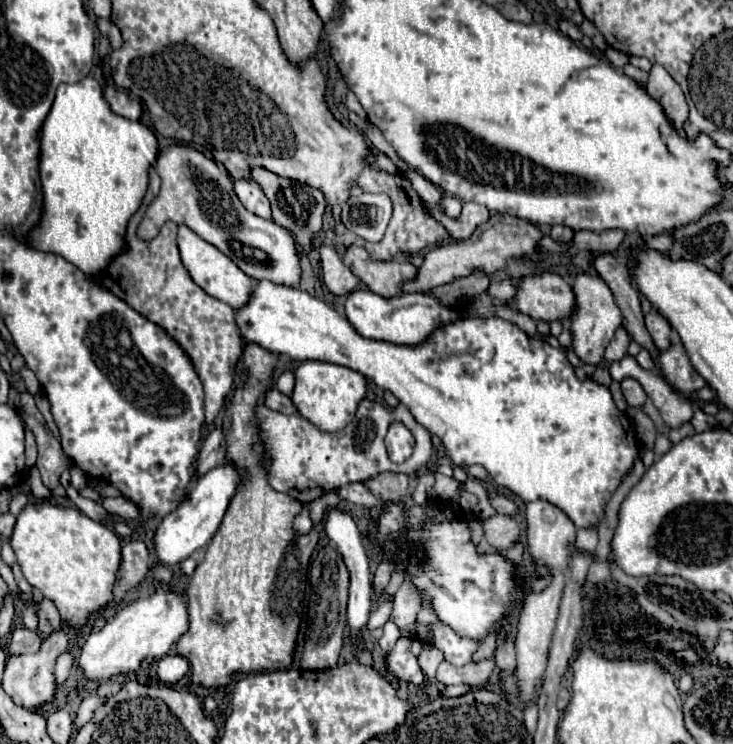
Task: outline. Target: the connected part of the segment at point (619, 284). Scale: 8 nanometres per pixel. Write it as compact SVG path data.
M604 253L604 255L596 257L594 267L596 267L598 275L610 287L610 291L612 291L612 295L614 295L614 299L622 311L622 315L626 319L626 331L642 349L646 349L652 355L652 361L656 363L660 351L654 347L650 333L644 327L644 315L640 311L638 291L632 285L628 265L620 259L616 259L612 253Z

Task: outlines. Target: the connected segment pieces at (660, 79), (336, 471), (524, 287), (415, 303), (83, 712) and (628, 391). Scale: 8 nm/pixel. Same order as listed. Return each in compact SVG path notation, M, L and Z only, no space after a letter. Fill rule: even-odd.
M662 65L652 67L646 93L660 103L660 107L662 107L662 111L666 111L666 117L670 119L672 127L678 133L682 133L684 123L688 119L688 105L684 101L682 89L678 87L678 83L668 75L668 71Z
M362 399L356 417L338 433L320 431L308 419L302 419L302 415L298 413L284 415L270 411L266 405L258 405L258 425L266 453L272 457L272 463L266 465L270 475L270 485L276 491L288 493L292 499L300 503L310 503L328 491L336 491L346 483L366 481L384 471L412 475L420 471L432 455L430 433L410 415L406 407L386 409L368 399ZM392 423L402 423L414 435L414 453L400 465L388 459L384 445L386 431Z
M530 273L518 279L518 291L510 307L536 321L566 319L574 311L574 293L560 275Z
M352 291L344 303L344 315L350 325L366 339L390 341L396 345L418 345L422 343L438 323L448 323L458 319L458 311L442 307L434 297L422 293L408 293L394 299L384 299L372 291Z
M88 695L82 699L80 707L78 707L78 713L76 713L76 725L82 727L84 723L88 723L92 717L94 717L94 711L106 703L106 697L96 697L96 695Z
M624 379L622 381L622 393L624 393L630 407L642 407L648 399L648 395L644 393L642 385L636 379Z

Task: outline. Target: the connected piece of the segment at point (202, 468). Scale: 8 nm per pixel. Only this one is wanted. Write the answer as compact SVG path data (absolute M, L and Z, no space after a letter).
M214 427L202 441L198 455L196 455L196 463L194 463L194 481L200 479L204 473L208 473L210 469L222 465L226 461L226 441L222 435L220 427Z

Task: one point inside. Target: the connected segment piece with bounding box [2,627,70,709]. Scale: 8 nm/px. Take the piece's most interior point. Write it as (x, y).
(28, 679)

